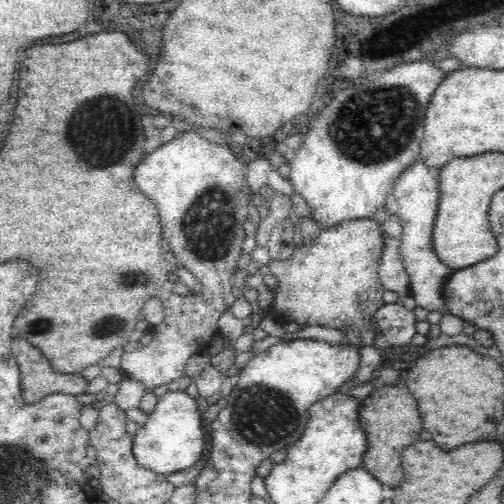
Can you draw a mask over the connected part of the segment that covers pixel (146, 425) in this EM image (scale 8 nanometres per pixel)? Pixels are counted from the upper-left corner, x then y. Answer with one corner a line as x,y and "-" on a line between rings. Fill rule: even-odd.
170,390
158,397
154,410
133,435
132,452
140,467
167,476
180,470
188,470
202,459
205,452
204,433
200,420
201,411
196,403
192,396
178,390

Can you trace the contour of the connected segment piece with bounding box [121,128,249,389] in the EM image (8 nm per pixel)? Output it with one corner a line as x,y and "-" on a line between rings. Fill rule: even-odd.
196,128
185,130
183,134
176,135
172,142
163,144
156,152
148,154
142,164
138,164
134,178
138,188
154,202
156,208
160,208
162,236
166,243
170,242
172,256
176,256
182,262
181,266
198,279
202,288
193,296
168,293
160,299
164,307
164,319
154,328
152,340
145,347
137,346
132,352
124,352
121,356
122,372
126,372
130,379
139,381
148,389
181,380
186,374
188,358
192,354
202,353
212,336
218,334
218,320
227,311
224,296
232,292
230,279
241,258
245,238
243,224
249,216
249,201
242,189
246,178
246,165
230,147
205,139

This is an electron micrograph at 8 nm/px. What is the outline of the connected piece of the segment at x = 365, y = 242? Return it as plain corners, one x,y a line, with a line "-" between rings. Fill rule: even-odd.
374,218
340,221
335,226
323,228
319,232
314,244
303,248
296,248
290,258
285,260
271,260
269,263
270,275
276,277
277,284
273,291
274,301
270,309
276,317
284,318
291,323
303,327
328,326
333,329
350,327
360,333
364,346
373,343
375,332
368,330
376,310
385,303
382,296
384,287
378,279
379,265
384,251
384,227
382,222

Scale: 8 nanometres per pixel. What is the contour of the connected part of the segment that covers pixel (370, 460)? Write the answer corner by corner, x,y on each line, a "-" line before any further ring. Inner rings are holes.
404,382
377,387
370,396
362,400
358,408
360,425
366,433
367,449
364,452
363,467
380,481
381,486
396,488
404,478
401,452
418,440
422,422
420,422
420,414
416,408
416,400
404,387

